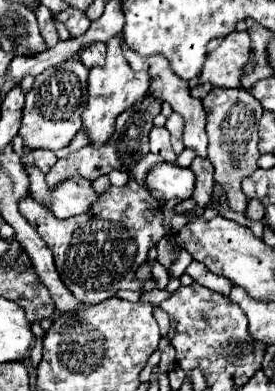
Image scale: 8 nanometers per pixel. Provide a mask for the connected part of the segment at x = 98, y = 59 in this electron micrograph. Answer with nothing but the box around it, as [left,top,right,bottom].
[81,43,105,69]

